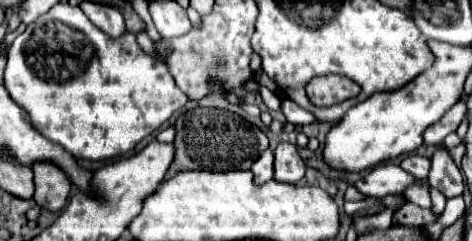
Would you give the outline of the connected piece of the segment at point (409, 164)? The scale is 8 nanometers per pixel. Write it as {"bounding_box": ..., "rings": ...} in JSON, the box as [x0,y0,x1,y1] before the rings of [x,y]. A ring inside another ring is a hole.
{"bounding_box":[400,154,430,178],"rings":[[[410,154],[408,158],[402,160],[400,166],[416,178],[424,178],[424,176],[428,176],[428,170],[430,170],[430,158],[420,156],[420,154]]]}

